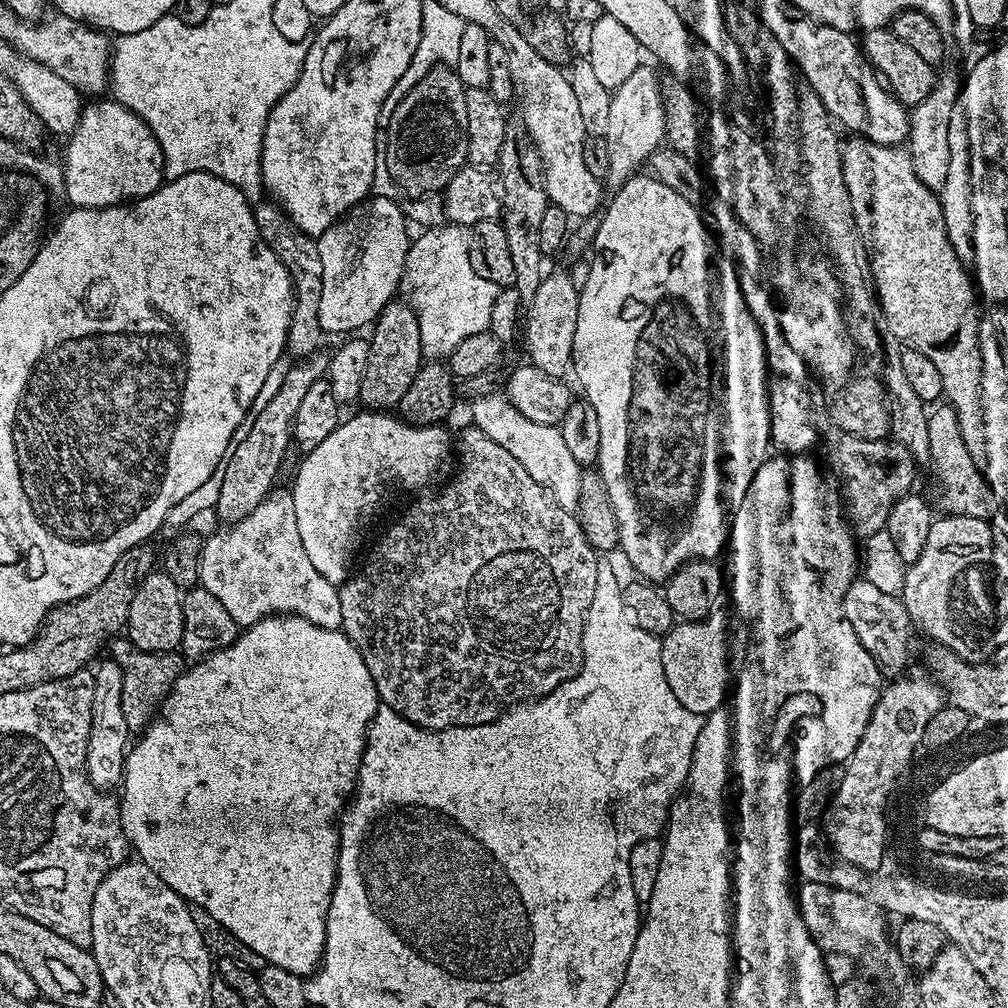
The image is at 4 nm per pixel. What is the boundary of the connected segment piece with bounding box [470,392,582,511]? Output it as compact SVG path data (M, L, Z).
M492 393L471 401L471 423L498 445L505 447L530 474L530 478L545 486L548 492L568 511L573 511L578 500L582 467L574 460L557 425L532 422L515 410L505 395Z

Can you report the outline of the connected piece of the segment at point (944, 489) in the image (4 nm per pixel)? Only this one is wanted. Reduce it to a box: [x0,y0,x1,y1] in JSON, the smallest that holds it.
[926,402,998,521]

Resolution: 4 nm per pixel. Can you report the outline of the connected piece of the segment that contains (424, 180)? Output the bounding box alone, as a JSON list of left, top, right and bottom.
[384,65,468,198]

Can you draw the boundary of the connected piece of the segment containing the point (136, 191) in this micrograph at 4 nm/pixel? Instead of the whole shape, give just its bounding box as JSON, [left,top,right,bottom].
[62,98,165,208]

